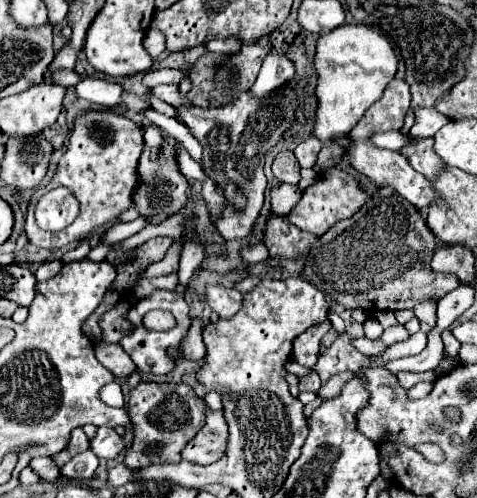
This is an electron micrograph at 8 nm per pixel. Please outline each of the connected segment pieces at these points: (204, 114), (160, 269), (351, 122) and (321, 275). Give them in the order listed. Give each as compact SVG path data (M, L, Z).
M291 81L287 87L283 87L277 93L271 93L263 101L257 101L251 97L249 91L243 91L243 93L239 93L239 97L235 99L233 105L225 105L219 109L191 107L187 103L185 95L179 93L177 85L157 85L157 87L153 87L153 95L157 95L165 103L181 109L183 121L187 123L189 131L203 147L201 161L203 161L205 173L211 181L219 181L219 189L223 189L223 197L225 197L225 187L231 183L237 187L237 191L241 195L247 197L247 203L243 209L237 209L227 199L227 217L219 217L219 235L225 241L249 237L253 233L255 219L259 217L259 211L265 201L265 189L267 189L267 177L263 173L265 153L277 145L279 137L293 121L293 111L297 107L295 81Z
M175 241L169 251L165 253L165 257L159 261L159 263L153 263L149 265L145 271L139 273L139 277L159 277L159 275L169 275L169 273L175 273L177 267L179 267L179 251L181 251L181 241Z
M341 25L317 39L315 53L317 69L317 111L313 135L323 143L315 171L323 173L335 167L343 157L343 147L337 145L339 137L345 137L361 119L367 107L371 107L381 95L387 83L397 73L397 57L385 37L367 25Z
M385 187L379 189L369 199L369 203L363 205L363 209L359 209L359 213L335 223L325 235L317 237L305 259L303 279L351 311L361 309L367 315L373 315L379 311L413 309L423 301L437 301L445 297L451 289L459 287L457 277L439 273L435 275L431 271L433 251L435 251L435 237L427 229L425 217L403 197L399 197L393 189Z

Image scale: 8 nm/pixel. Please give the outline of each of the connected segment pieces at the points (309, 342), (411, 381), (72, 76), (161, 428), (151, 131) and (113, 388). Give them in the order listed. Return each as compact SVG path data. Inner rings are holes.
M323 321L323 325L313 325L311 329L307 329L305 333L301 333L295 343L293 343L293 351L291 357L295 361L299 361L303 367L311 369L317 363L321 337L331 329L331 321Z
M401 371L397 377L399 377L399 385L403 385L403 389L411 389L411 387L415 387L417 383L435 381L435 379L437 379L435 371L427 371L423 373Z
M59 69L57 75L53 73L53 83L55 83L55 85L61 85L61 87L73 87L81 77L83 77L83 75L77 75L75 71Z
M139 383L129 391L129 415L135 429L135 439L125 455L123 465L131 471L153 463L179 463L183 447L203 427L205 407L189 385L175 383Z
M149 125L143 129L145 131L145 145L149 147L150 151L154 154L158 154L163 149L163 137L159 133L159 129L155 125Z
M115 381L107 383L103 387L103 391L99 391L99 399L111 407L123 407L123 393L121 393L119 383L115 383Z

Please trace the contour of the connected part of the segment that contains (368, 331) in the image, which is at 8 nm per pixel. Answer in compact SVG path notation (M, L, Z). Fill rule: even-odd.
M367 319L365 323L363 323L363 327L365 327L365 337L367 339L379 339L381 335L383 335L383 327L377 323L377 321L373 321L373 319Z

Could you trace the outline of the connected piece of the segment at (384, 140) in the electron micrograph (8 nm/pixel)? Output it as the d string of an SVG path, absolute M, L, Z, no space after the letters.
M393 131L393 133L381 133L381 135L373 135L373 143L377 147L385 147L385 149L395 149L399 151L403 145L409 145L411 141L417 141L417 137L405 135L401 131Z

